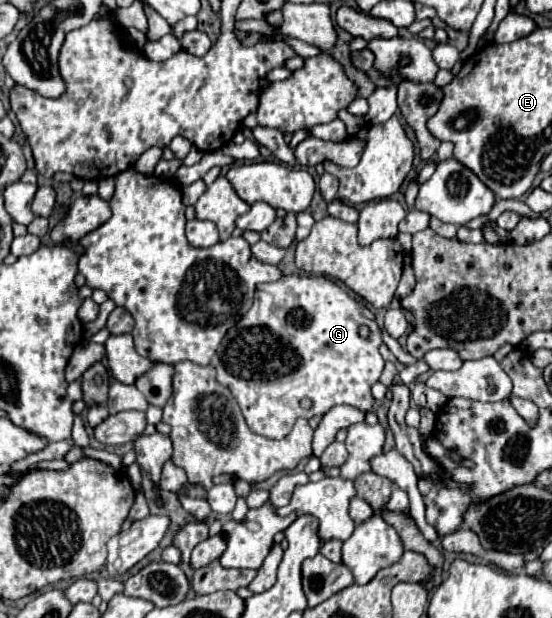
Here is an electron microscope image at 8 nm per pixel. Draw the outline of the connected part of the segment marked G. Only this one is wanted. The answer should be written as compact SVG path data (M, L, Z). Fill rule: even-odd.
M283 274L277 282L259 284L255 288L255 302L251 310L225 334L211 358L211 366L217 372L217 382L229 388L235 396L247 426L255 434L281 440L291 432L297 418L309 420L313 416L323 416L335 404L347 404L369 412L375 402L371 386L379 380L385 366L385 360L379 354L381 342L381 328L361 314L359 302L335 280L325 276ZM361 326L369 328L369 338L359 334ZM303 398L313 402L309 410L301 408Z

